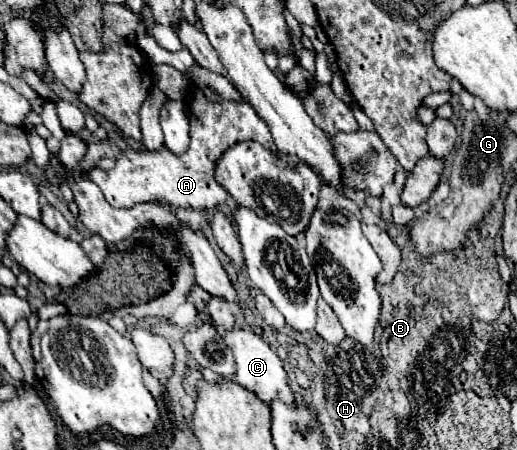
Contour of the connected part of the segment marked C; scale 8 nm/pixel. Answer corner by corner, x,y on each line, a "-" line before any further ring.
233,328
231,332
221,332
221,336
235,356
235,378
233,380
239,386
247,388
249,392
255,392
255,396
263,400
265,404
271,404
273,400
283,400
283,404
295,406
293,392
287,384
287,372
283,370
283,362
263,338
259,338
257,334
249,330
239,330
239,328

